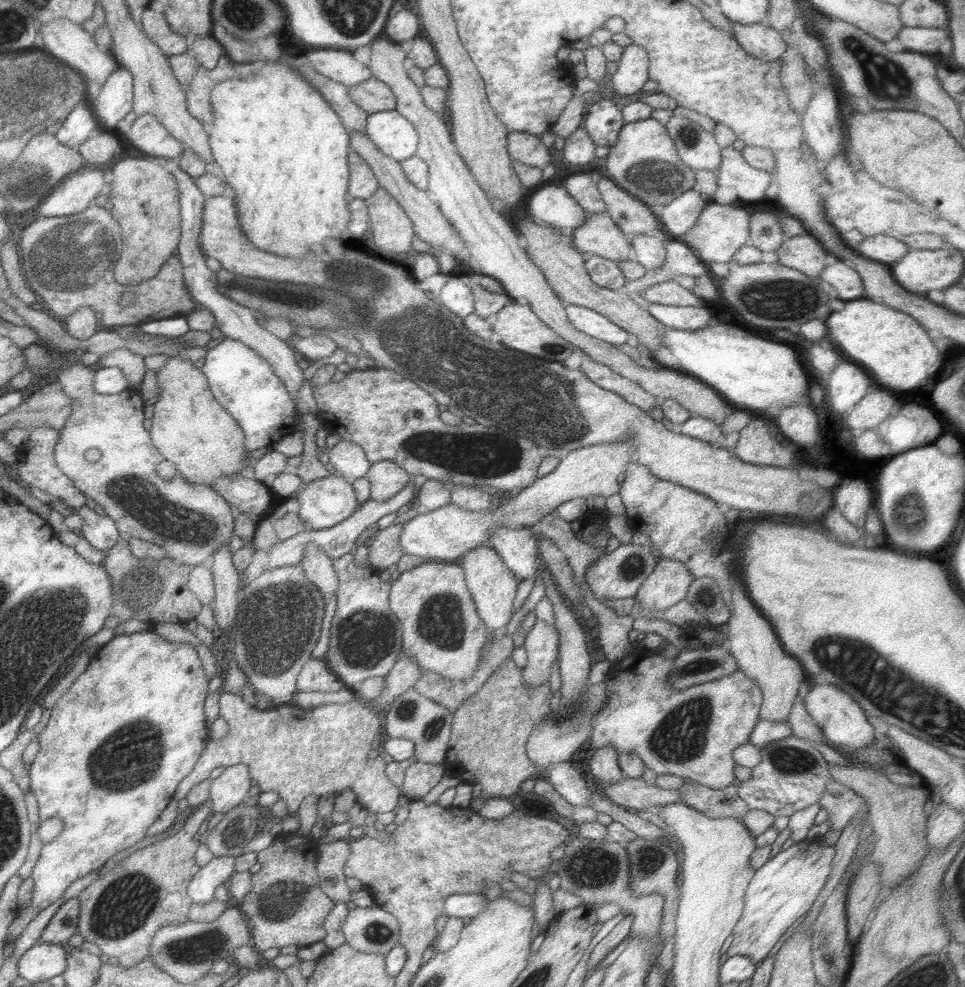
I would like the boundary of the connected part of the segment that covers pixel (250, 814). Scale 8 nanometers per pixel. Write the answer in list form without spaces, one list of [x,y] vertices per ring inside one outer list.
[[[243,804],[229,810],[205,838],[205,846],[213,858],[243,856],[243,848],[257,836],[257,818],[261,812],[259,806],[253,808]]]

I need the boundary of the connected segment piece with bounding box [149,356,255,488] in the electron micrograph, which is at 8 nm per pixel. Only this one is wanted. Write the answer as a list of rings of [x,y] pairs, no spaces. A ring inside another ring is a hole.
[[[179,356],[167,358],[165,366],[155,374],[159,400],[153,404],[155,412],[149,436],[161,456],[173,462],[187,482],[209,488],[221,476],[241,474],[243,470],[249,472],[255,460],[247,456],[249,450],[243,444],[243,432],[235,424],[233,416],[213,398],[205,374]]]

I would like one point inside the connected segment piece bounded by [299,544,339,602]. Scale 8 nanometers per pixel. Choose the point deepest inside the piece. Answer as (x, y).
(318, 568)

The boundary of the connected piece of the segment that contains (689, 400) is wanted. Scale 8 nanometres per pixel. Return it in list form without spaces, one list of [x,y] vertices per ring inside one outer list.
[[[381,32],[371,42],[371,58],[367,62],[367,68],[371,70],[373,78],[379,78],[381,82],[385,82],[391,88],[391,92],[395,96],[395,112],[399,116],[403,116],[405,120],[409,120],[415,126],[415,130],[419,132],[417,156],[421,160],[429,160],[429,162],[425,162],[429,166],[429,192],[435,196],[441,214],[451,222],[451,226],[457,230],[457,234],[465,242],[465,246],[467,246],[465,256],[469,260],[469,272],[499,280],[501,288],[505,290],[507,298],[511,298],[511,302],[521,300],[521,298],[527,300],[527,306],[533,310],[533,314],[547,328],[551,328],[551,332],[555,332],[565,342],[573,344],[575,350],[579,350],[583,356],[587,356],[593,364],[599,364],[599,366],[619,374],[621,378],[627,378],[627,380],[639,384],[645,392],[653,394],[659,402],[661,400],[675,400],[683,408],[687,408],[691,412],[691,416],[703,416],[707,420],[713,420],[713,424],[717,424],[721,428],[723,420],[729,414],[733,414],[735,408],[729,406],[729,402],[721,394],[717,394],[713,388],[709,388],[703,382],[699,382],[691,376],[685,376],[677,370],[669,370],[669,368],[645,370],[645,368],[637,366],[629,356],[621,354],[615,346],[599,342],[595,338],[589,338],[589,336],[577,332],[569,324],[567,314],[565,314],[565,304],[555,298],[555,294],[547,286],[543,272],[529,260],[527,252],[521,246],[517,230],[511,228],[511,224],[499,214],[499,208],[495,208],[495,202],[489,200],[487,192],[477,184],[477,180],[471,174],[471,170],[467,168],[467,164],[457,156],[455,146],[453,146],[451,136],[449,136],[449,122],[439,120],[423,104],[421,90],[407,76],[407,66],[409,66],[407,60],[409,58],[401,50],[401,46],[393,40],[389,40],[385,32]]]

